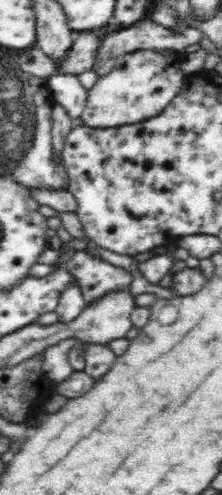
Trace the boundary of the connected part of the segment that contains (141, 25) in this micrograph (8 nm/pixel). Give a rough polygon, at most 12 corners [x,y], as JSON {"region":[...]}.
{"region":[[152,19],[110,32],[93,71],[108,75],[112,62],[139,50],[183,56],[201,44],[196,29],[174,32]]}

